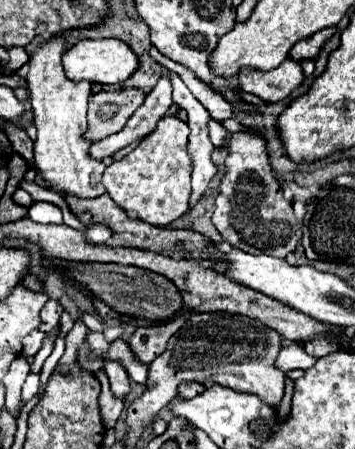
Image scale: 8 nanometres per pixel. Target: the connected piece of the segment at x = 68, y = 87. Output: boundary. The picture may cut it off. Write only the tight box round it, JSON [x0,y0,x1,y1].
[28,38,106,198]

